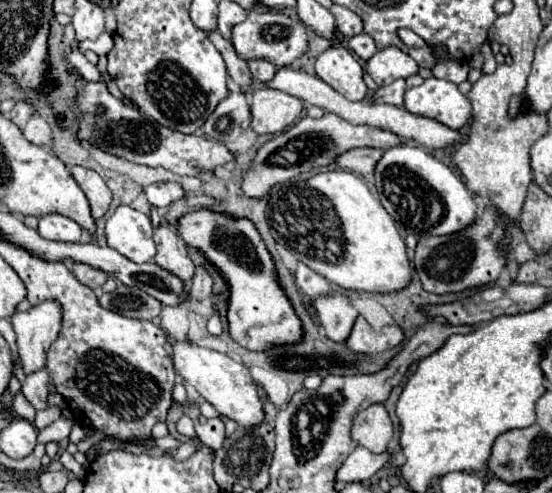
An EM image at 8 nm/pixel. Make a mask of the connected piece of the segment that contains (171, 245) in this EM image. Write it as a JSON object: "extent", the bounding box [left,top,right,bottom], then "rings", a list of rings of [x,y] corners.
{"extent":[154,224,194,284],"rings":[[[160,224],[160,228],[154,230],[154,242],[156,242],[156,250],[158,250],[154,262],[160,268],[178,276],[184,284],[190,282],[194,276],[194,264],[192,264],[190,256],[182,250],[178,234],[174,230],[170,230],[168,226]]]}

